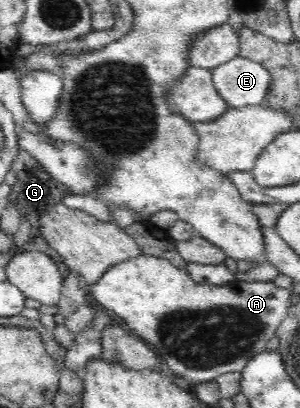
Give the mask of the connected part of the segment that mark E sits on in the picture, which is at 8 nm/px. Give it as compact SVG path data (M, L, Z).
M237 55L211 69L217 92L233 108L263 104L272 87L272 73L263 64Z

